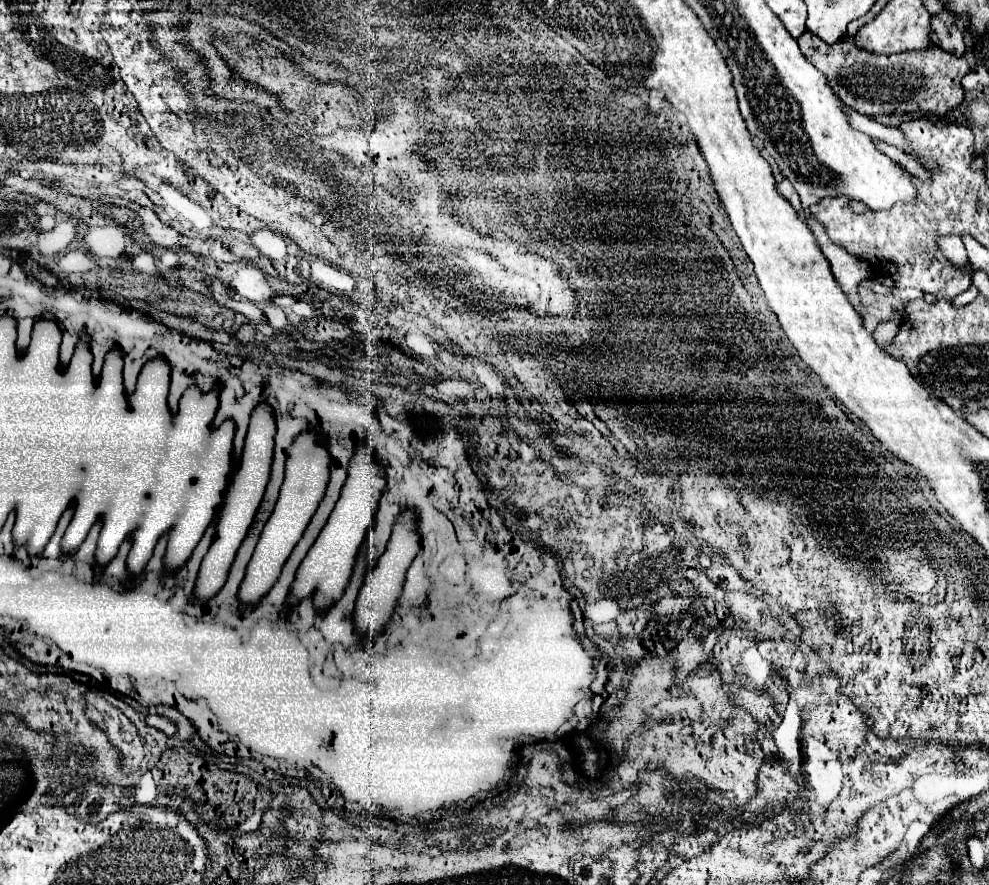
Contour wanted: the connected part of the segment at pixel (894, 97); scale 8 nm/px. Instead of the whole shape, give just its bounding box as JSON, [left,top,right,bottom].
[798,33,970,119]

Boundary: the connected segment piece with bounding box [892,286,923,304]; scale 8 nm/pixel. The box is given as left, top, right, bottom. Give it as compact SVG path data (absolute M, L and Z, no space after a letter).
M894 286L892 289L892 294L893 296L904 300L905 304L907 304L911 300L923 298L923 292L914 288L905 288L904 290L902 290L896 287L896 290L895 290L895 286Z

